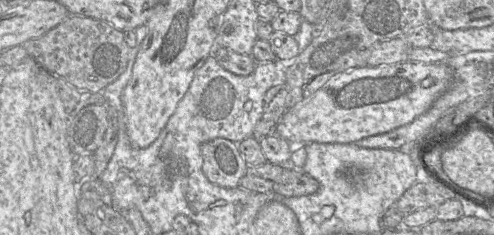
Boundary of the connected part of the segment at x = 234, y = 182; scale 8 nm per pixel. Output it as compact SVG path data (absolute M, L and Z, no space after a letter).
M216 138L202 144L202 170L211 183L223 188L240 185L248 164L239 150L238 143Z

